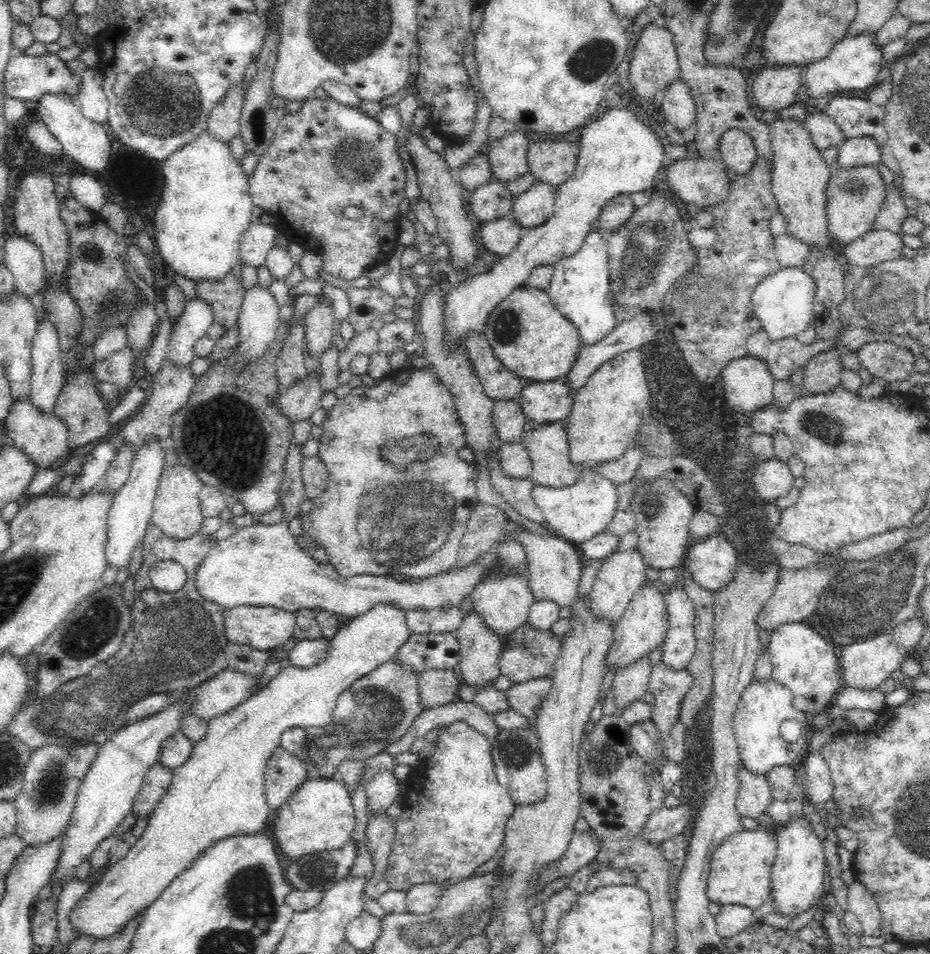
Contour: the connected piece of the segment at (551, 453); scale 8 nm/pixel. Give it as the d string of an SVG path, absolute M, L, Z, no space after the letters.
M565 421L551 423L535 423L529 431L523 434L526 449L532 459L532 482L558 488L574 484L585 469L582 464L574 463L570 459L570 445L568 445L568 429Z

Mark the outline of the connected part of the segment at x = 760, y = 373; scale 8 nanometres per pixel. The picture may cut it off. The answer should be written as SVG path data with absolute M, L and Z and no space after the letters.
M748 354L733 358L721 370L721 376L723 388L720 397L728 400L729 408L733 408L735 412L752 416L756 410L773 402L775 378L772 376L772 368L768 367L768 363L762 357Z

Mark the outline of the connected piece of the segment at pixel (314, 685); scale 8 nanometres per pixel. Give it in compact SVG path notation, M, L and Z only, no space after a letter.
M390 601L377 602L366 612L343 620L338 632L330 639L330 651L324 660L309 667L292 664L282 667L280 673L260 692L246 698L238 708L208 721L206 735L203 740L194 743L190 759L173 770L173 782L150 814L149 824L140 840L120 862L108 868L100 885L88 890L72 910L70 919L76 937L80 933L105 937L118 932L138 911L148 908L149 904L164 892L164 888L167 888L180 872L184 872L210 843L231 834L253 833L268 828L273 813L265 797L265 769L274 752L281 747L284 731L289 728L323 727L330 724L338 696L361 676L398 656L400 648L412 635L412 629L406 621L406 610Z

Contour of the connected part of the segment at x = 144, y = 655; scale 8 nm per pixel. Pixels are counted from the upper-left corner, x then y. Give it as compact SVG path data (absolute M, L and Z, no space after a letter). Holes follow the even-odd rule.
M148 524L148 528L146 530L145 536L143 539L143 559L142 565L137 571L136 580L135 580L135 599L133 601L133 608L132 608L132 626L130 626L130 630L126 632L126 636L124 636L124 642L122 642L122 646L120 646L120 650L116 652L112 658L108 658L108 660L104 660L104 662L98 663L88 674L83 674L82 676L77 676L75 679L67 680L60 684L58 688L51 695L42 697L38 699L38 697L34 697L32 694L25 700L24 704L19 709L16 709L16 712L13 714L11 721L6 726L6 732L11 734L11 736L16 737L16 739L20 740L23 744L26 744L33 752L39 750L41 747L44 746L60 746L65 747L66 749L77 748L78 746L86 746L86 744L96 744L102 745L104 742L110 740L114 733L124 726L124 723L127 721L128 718L128 709L140 699L143 699L145 696L155 692L166 692L169 693L171 691L181 691L187 690L190 687L195 687L197 684L203 683L204 680L209 679L211 676L214 676L217 672L220 672L223 668L228 667L228 661L226 660L224 654L224 648L228 644L226 637L224 636L224 629L223 629L223 620L222 620L222 611L224 608L214 604L213 602L209 602L208 600L204 600L201 598L199 594L197 594L195 589L195 572L200 564L201 560L204 560L206 556L211 552L214 546L214 540L212 537L207 535L206 533L198 533L192 536L192 538L188 538L186 540L174 540L169 536L166 536L155 524ZM162 560L173 560L180 564L180 566L184 567L186 571L186 582L184 586L180 590L176 590L176 592L164 592L159 591L159 603L155 607L148 607L144 601L140 598L140 593L142 590L146 588L152 588L153 584L151 583L149 572L152 566L156 564L158 561Z

